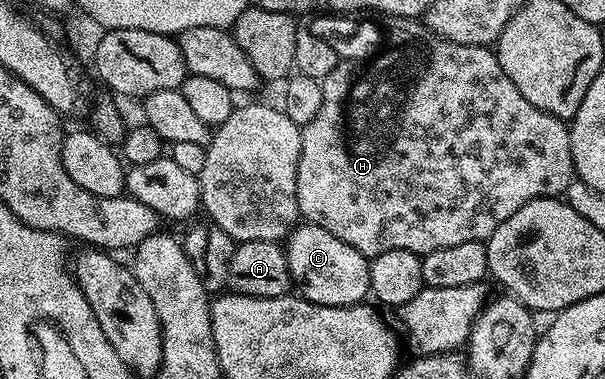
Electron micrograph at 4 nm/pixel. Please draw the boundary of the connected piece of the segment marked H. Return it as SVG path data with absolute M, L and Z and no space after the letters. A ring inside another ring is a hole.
M427 27L422 32L399 32L399 36L391 36L385 40L385 48L389 51L382 54L375 54L362 65L363 68L358 72L356 65L351 62L340 62L333 71L321 81L323 85L323 97L321 98L321 108L317 111L317 116L301 128L301 158L297 162L297 202L299 203L300 217L306 223L321 226L321 230L329 230L329 234L333 234L333 238L341 238L341 242L349 242L349 246L353 246L353 250L357 250L362 256L373 258L377 254L385 254L385 250L409 250L410 252L418 252L426 254L433 250L442 250L445 246L458 246L461 242L473 242L474 240L482 240L486 242L493 234L493 230L497 230L497 226L501 226L501 222L505 222L505 218L509 218L512 214L517 214L517 210L521 210L521 206L525 206L525 202L533 202L537 198L545 198L546 196L562 197L567 191L567 187L571 181L576 179L575 167L573 166L573 154L571 153L571 130L564 121L558 120L553 114L537 110L537 106L533 106L533 102L525 99L525 94L521 94L521 90L517 90L517 86L513 86L513 82L509 82L509 74L505 74L505 70L501 70L501 62L498 55L490 47L487 46L465 46L457 42L449 42L443 40L434 32L428 30ZM355 83L363 84L363 92L359 92L355 96Z

